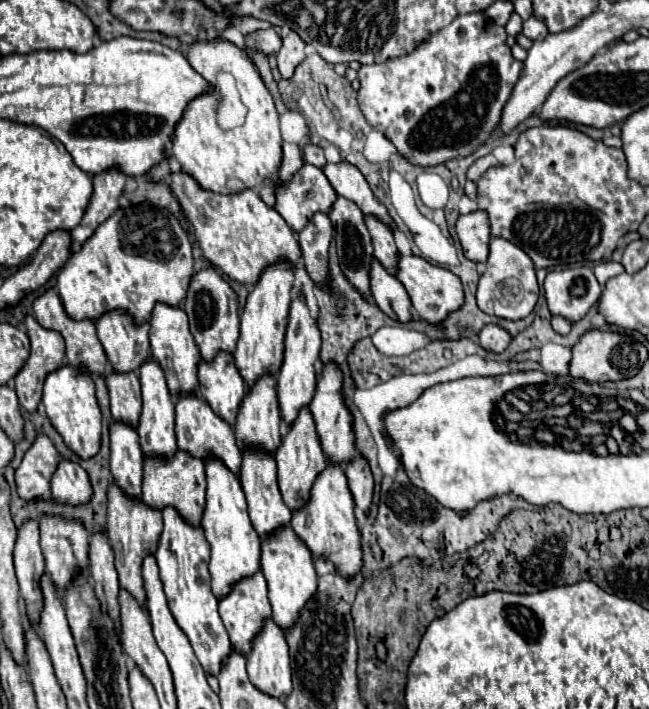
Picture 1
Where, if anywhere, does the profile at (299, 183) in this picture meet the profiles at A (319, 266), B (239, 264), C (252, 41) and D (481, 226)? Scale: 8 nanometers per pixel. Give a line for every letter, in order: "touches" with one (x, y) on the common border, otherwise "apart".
A: touches (311, 218)
B: touches (285, 220)
C: apart
D: apart

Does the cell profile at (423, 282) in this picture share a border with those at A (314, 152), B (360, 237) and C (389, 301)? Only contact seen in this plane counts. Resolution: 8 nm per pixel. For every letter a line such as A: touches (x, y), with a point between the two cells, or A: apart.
A: apart
B: apart
C: touches (407, 293)

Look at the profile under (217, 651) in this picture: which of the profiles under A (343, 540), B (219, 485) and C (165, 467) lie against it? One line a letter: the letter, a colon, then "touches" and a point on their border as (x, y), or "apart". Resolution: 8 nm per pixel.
A: apart
B: touches (208, 564)
C: touches (181, 516)

